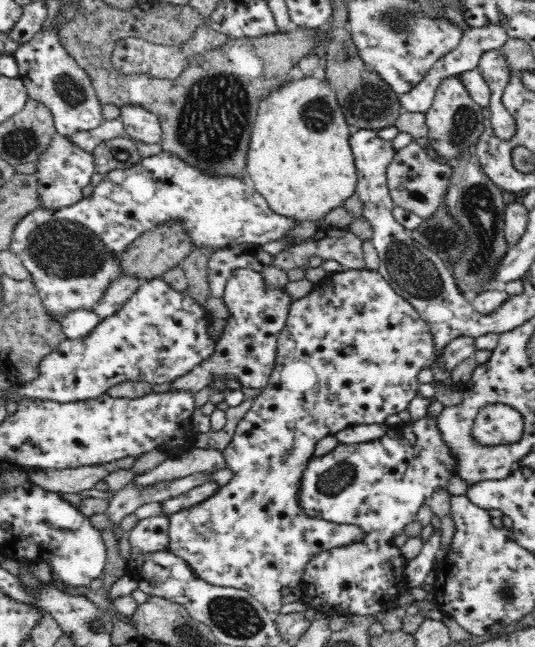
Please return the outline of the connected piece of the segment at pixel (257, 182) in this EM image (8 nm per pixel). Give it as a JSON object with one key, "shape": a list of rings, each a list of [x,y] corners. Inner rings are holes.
{"shape":[[[304,76],[300,80],[284,80],[264,100],[260,100],[247,152],[248,181],[253,183],[276,214],[297,222],[322,220],[330,210],[343,206],[356,192],[357,170],[348,126],[336,93],[326,78],[318,81],[314,76]]]}

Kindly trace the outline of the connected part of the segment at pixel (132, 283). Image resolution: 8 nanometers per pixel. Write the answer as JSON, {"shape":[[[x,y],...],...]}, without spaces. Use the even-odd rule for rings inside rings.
{"shape":[[[123,274],[118,280],[110,283],[101,301],[96,303],[91,310],[102,320],[112,316],[140,288],[142,282],[144,282],[142,278],[128,277]]]}

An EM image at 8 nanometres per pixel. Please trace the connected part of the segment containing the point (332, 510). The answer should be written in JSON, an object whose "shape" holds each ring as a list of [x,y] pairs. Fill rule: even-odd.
{"shape":[[[436,417],[410,420],[400,427],[391,427],[388,432],[370,442],[342,444],[334,447],[324,456],[312,456],[307,470],[303,473],[299,504],[310,518],[336,524],[351,524],[361,528],[364,541],[349,546],[330,548],[314,554],[304,568],[300,601],[318,613],[354,616],[355,618],[374,617],[374,614],[391,611],[398,603],[398,580],[404,577],[406,557],[399,547],[393,544],[394,538],[403,534],[404,526],[414,522],[423,504],[430,501],[434,492],[446,489],[453,477],[459,478],[458,459],[452,455],[450,447],[442,441]]]}

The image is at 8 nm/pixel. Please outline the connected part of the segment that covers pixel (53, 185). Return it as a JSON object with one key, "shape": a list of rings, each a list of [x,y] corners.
{"shape":[[[59,133],[52,138],[43,154],[37,158],[37,169],[33,175],[37,178],[37,195],[42,208],[60,210],[72,206],[84,198],[84,188],[90,184],[94,174],[94,157],[91,152],[78,148],[71,138]]]}

